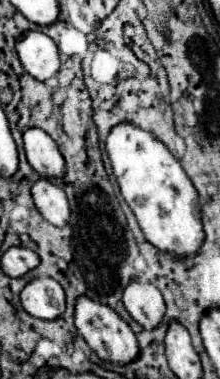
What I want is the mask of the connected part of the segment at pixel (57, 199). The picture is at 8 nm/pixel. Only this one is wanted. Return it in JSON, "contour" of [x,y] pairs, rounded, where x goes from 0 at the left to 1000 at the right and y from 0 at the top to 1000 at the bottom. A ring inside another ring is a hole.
{"contour":[[[186,470],[177,480],[150,485],[141,512],[150,512],[168,554],[186,559],[186,570],[205,580],[223,580],[250,596],[295,596],[314,586],[323,549],[314,549],[305,517],[286,512],[286,501],[268,491]]]}

